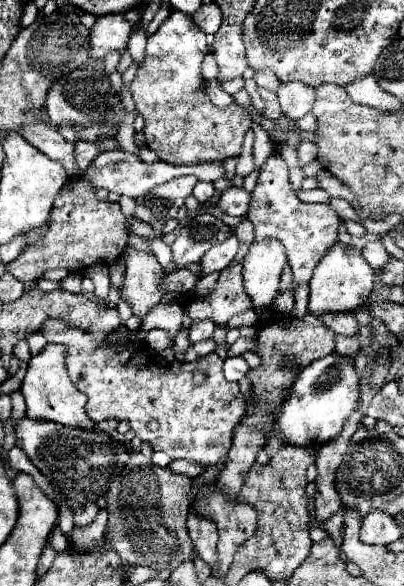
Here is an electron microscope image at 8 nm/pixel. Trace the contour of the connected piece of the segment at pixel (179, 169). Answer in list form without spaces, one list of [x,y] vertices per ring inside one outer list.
[[[111,150],[111,152],[103,152],[99,154],[91,166],[87,168],[83,180],[87,180],[93,188],[105,188],[109,192],[115,192],[115,194],[123,194],[123,196],[129,196],[129,198],[139,198],[143,196],[145,192],[149,192],[151,188],[159,186],[159,184],[165,184],[173,178],[179,178],[179,176],[185,176],[185,174],[193,174],[197,176],[199,180],[207,180],[207,182],[215,182],[219,178],[225,176],[225,168],[223,168],[223,162],[207,162],[207,164],[167,164],[167,162],[153,162],[153,164],[145,164],[141,162],[135,154],[131,152],[121,152],[121,150]]]

